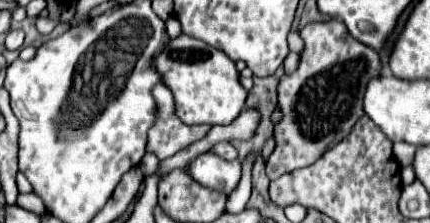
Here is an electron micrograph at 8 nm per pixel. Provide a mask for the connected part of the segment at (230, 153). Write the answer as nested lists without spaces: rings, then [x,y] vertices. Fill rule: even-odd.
[[[217,143],[217,145],[215,145],[211,151],[213,151],[213,153],[217,153],[219,157],[227,159],[227,161],[237,159],[237,149],[235,149],[231,143]]]

